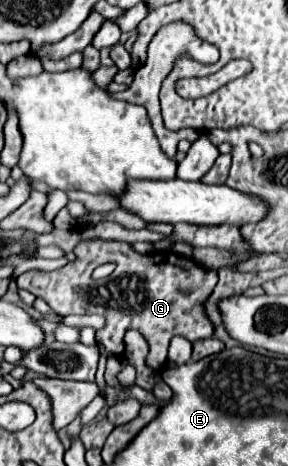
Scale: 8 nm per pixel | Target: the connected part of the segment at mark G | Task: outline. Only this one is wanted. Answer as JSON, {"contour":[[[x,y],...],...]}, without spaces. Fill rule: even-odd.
{"contour":[[[87,240],[75,246],[77,260],[55,272],[25,272],[17,276],[17,286],[43,298],[49,308],[61,316],[67,314],[99,314],[105,318],[105,328],[95,336],[97,344],[111,356],[125,356],[123,336],[127,330],[139,330],[147,344],[147,366],[155,372],[167,366],[167,346],[173,336],[183,336],[189,342],[211,338],[213,326],[205,314],[205,302],[217,284],[217,270],[205,270],[193,258],[175,252],[137,254],[127,242]],[[107,262],[115,262],[109,278],[93,282],[91,272]]]}

